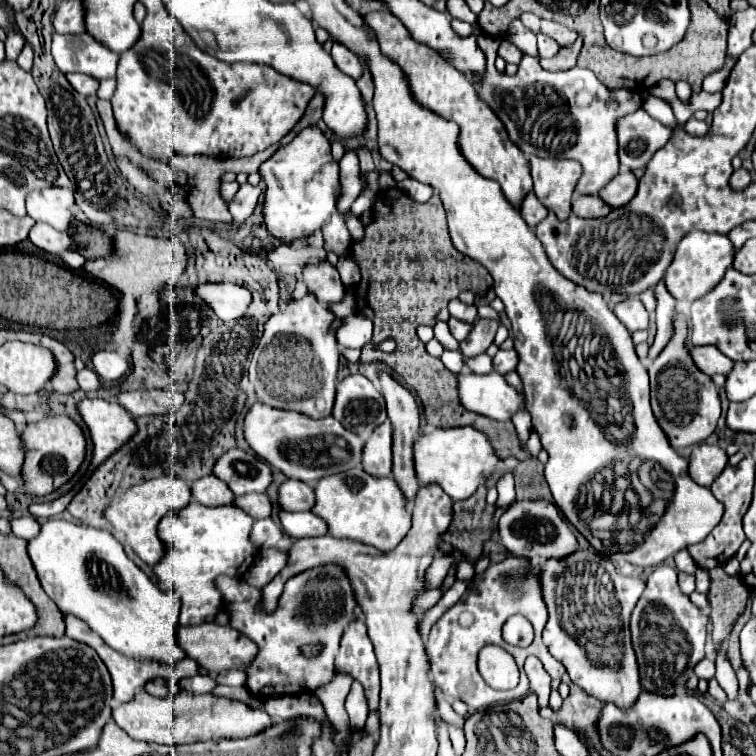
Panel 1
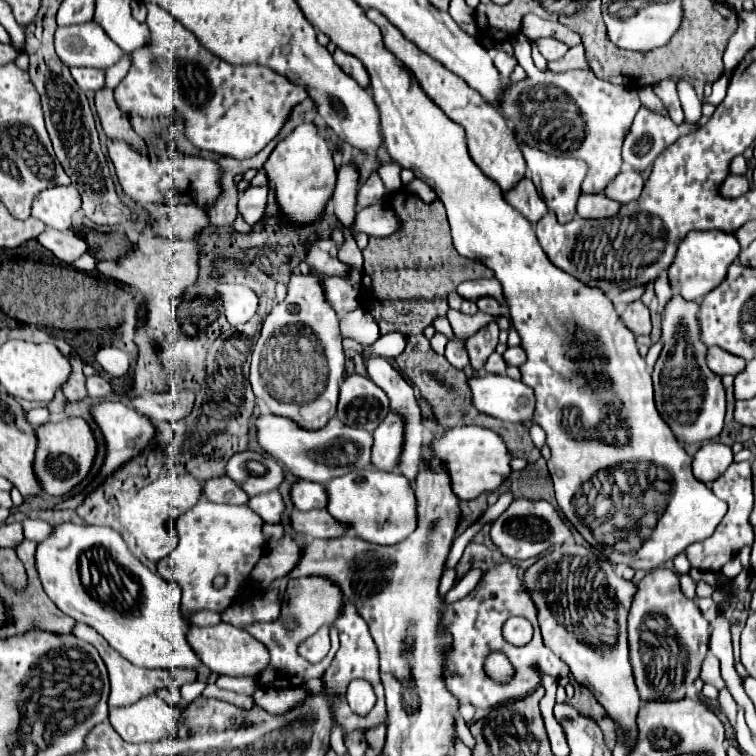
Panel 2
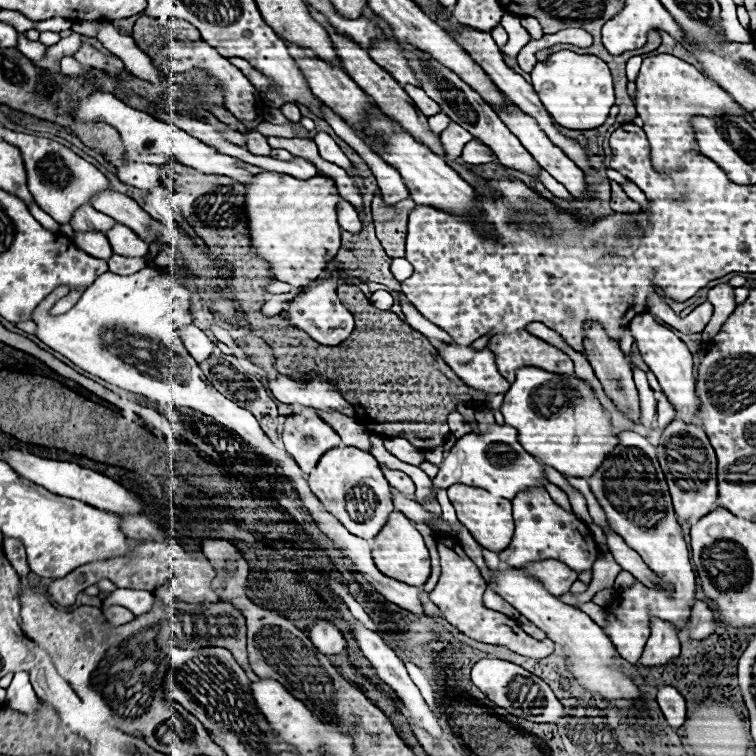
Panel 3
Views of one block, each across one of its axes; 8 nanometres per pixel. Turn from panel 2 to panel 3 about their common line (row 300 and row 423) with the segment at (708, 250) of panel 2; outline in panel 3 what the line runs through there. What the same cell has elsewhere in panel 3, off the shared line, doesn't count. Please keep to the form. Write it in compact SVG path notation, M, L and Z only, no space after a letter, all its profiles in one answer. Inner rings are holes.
M644 312L644 314L636 314L636 318L630 322L630 332L638 344L638 350L646 362L646 366L650 368L650 372L658 378L662 392L668 396L668 400L672 402L672 406L676 410L686 408L688 414L682 414L680 420L684 422L692 422L692 424L700 424L700 420L694 416L696 408L698 408L698 398L694 392L694 364L692 364L692 354L688 352L686 344L666 326L658 324L654 320L652 314Z

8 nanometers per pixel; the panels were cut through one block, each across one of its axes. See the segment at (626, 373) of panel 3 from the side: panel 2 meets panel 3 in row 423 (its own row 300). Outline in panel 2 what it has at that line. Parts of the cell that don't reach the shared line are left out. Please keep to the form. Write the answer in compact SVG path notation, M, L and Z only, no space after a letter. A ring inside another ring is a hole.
M640 300L628 304L626 310L620 314L620 318L634 334L650 334L650 330L652 330L650 312Z

